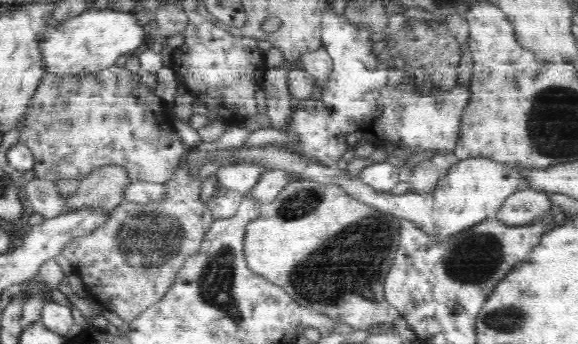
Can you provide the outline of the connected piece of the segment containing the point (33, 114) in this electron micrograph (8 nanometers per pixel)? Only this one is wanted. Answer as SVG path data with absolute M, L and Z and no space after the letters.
M115 64L96 73L64 76L46 73L29 102L19 142L24 143L35 158L35 176L56 183L73 178L82 180L104 165L122 165L131 181L166 183L170 181L189 148L176 133L167 105L155 92L140 82L137 73Z

